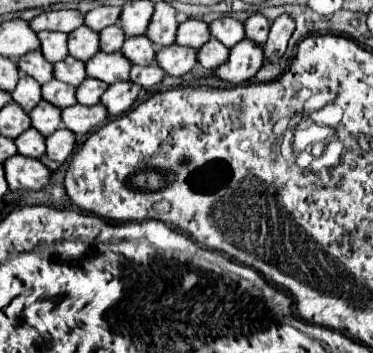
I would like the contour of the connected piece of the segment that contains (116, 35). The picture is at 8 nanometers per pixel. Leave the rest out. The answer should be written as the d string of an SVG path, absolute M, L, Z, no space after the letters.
M117 24L99 32L99 50L101 52L119 52L123 42L125 42L123 30L119 30Z

